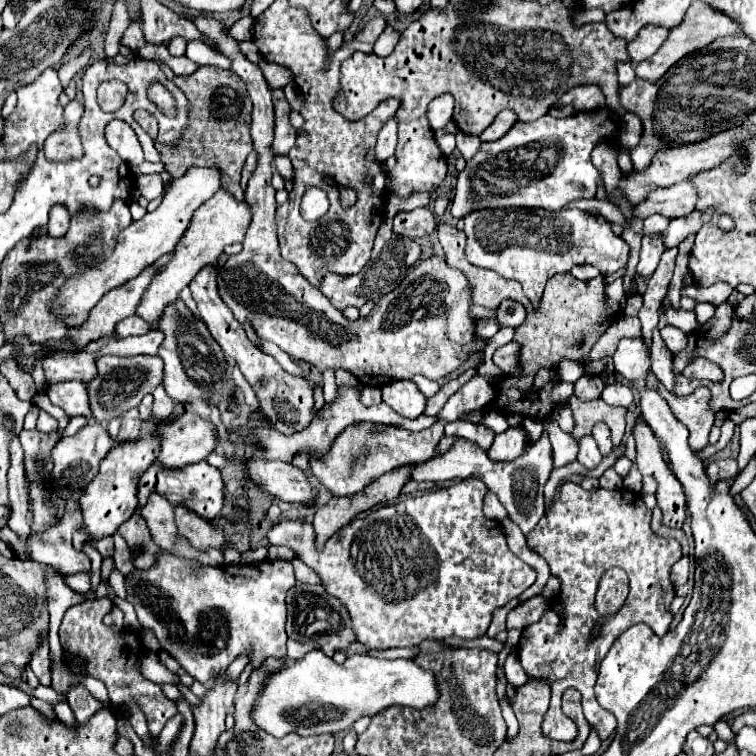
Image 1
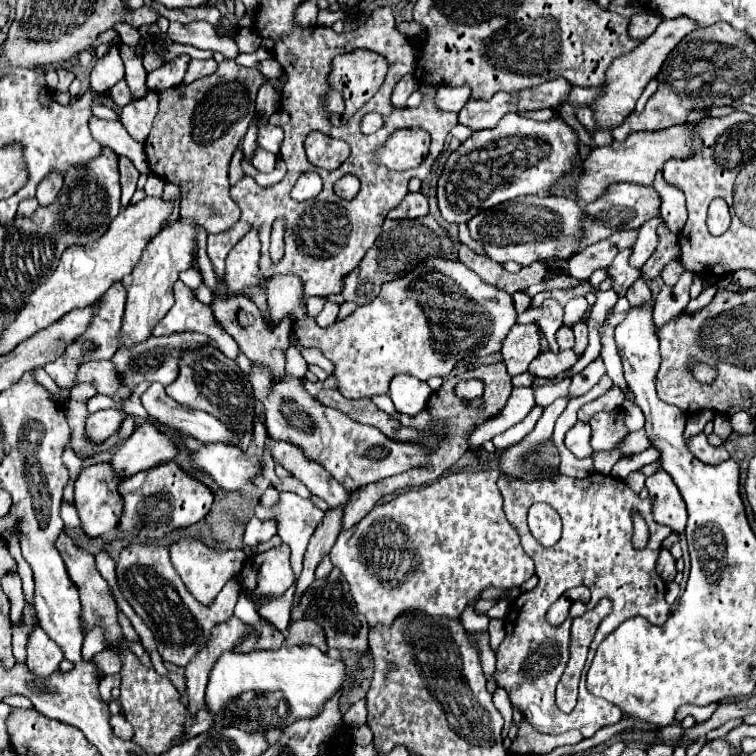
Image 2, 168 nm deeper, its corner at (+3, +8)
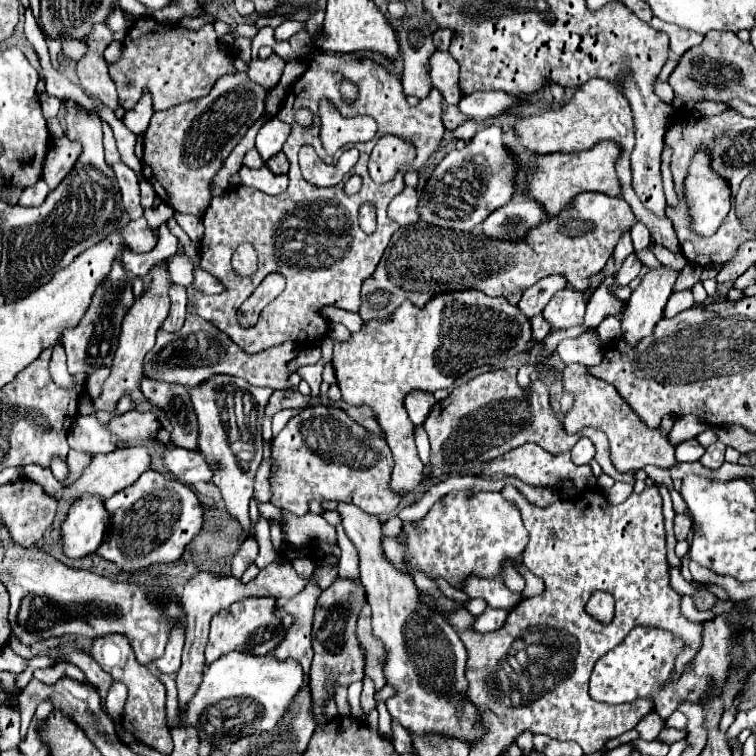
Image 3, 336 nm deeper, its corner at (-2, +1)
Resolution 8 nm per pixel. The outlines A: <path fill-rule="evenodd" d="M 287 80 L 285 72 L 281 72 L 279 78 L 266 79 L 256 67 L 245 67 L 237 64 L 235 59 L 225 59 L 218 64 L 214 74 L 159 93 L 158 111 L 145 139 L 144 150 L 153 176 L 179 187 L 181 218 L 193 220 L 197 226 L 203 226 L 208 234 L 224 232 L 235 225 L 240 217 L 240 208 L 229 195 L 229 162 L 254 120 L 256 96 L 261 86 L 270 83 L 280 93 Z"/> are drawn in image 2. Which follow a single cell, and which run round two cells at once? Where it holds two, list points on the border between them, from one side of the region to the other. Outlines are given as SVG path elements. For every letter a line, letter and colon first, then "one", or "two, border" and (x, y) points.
A: one

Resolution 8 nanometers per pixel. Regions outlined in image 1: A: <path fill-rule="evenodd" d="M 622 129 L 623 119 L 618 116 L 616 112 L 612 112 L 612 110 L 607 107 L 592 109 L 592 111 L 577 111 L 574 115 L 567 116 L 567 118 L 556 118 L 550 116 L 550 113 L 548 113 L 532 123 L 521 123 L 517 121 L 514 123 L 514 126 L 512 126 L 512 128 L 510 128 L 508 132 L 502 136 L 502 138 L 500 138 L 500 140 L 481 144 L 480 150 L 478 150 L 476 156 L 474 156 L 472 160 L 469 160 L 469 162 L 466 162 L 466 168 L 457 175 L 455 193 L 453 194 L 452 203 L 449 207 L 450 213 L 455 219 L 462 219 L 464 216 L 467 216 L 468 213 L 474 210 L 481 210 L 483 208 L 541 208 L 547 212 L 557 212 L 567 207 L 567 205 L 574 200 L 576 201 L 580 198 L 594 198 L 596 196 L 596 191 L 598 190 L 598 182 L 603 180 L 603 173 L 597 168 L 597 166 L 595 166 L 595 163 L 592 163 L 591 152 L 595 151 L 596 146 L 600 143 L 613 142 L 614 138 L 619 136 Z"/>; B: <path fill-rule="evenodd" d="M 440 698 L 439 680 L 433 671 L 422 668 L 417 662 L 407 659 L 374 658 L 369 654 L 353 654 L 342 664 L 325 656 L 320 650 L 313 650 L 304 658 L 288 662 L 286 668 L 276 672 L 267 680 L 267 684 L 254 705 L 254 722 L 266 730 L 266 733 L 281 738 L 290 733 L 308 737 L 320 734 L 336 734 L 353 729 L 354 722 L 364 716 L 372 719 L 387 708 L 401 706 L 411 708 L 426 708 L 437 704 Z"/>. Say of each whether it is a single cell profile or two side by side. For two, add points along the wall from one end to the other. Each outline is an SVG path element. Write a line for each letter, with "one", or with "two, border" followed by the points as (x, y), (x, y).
A: one
B: one

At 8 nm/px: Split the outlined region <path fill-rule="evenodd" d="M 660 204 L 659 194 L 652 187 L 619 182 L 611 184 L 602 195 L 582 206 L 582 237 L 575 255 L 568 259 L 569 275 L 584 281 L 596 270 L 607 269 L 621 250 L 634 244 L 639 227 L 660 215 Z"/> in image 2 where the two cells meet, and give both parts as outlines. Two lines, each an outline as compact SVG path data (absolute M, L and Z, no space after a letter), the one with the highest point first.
M613 183L602 195L590 204L582 206L584 221L581 221L582 237L575 254L582 253L588 246L609 238L616 232L639 229L652 218L660 215L661 200L652 187L639 184Z
M638 229L614 233L605 240L588 246L582 253L568 259L569 275L579 280L588 280L596 270L607 269L621 250L630 248L637 239Z

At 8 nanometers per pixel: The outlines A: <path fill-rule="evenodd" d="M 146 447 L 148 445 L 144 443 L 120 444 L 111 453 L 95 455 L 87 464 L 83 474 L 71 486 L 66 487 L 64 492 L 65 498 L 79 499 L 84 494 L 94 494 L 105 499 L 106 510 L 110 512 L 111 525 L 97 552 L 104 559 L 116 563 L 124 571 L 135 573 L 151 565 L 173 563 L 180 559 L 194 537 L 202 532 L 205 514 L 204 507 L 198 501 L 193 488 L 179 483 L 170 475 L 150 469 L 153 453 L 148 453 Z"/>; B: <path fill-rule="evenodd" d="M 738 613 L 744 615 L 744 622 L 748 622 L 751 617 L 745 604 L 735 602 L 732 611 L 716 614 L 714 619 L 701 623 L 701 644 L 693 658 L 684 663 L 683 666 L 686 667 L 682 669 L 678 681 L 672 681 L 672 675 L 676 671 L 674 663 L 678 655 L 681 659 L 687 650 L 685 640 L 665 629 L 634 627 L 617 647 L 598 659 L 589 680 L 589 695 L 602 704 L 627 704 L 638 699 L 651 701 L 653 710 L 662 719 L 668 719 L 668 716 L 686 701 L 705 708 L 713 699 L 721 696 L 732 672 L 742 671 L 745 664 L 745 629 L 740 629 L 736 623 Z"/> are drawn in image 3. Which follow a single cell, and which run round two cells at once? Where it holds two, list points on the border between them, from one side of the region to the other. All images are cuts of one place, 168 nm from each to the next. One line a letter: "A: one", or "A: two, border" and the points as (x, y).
A: two, border (149, 470), (146, 470), (134, 482), (117, 490), (105, 499)
B: one

